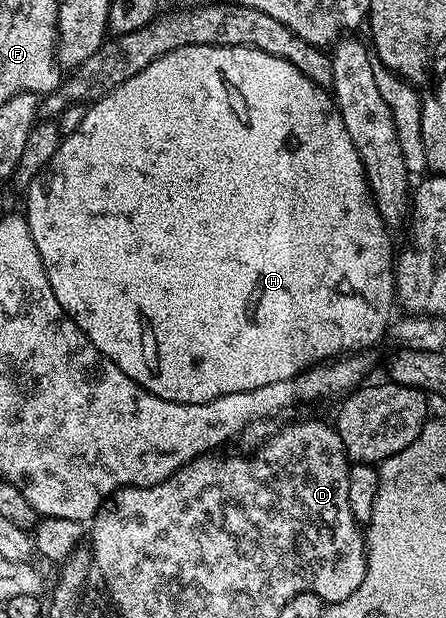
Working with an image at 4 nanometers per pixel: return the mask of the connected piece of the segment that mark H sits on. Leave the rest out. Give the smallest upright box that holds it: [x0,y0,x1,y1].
[26,44,394,404]

